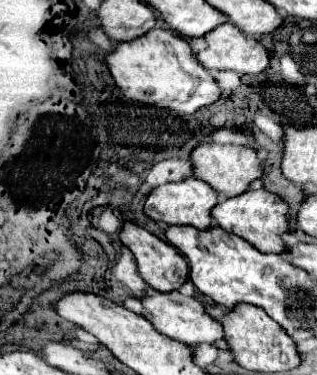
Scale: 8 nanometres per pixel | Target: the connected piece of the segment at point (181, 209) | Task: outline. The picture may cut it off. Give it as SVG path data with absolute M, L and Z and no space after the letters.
M188 177L182 181L170 181L152 189L146 197L144 213L150 219L164 221L168 225L192 225L196 229L208 229L212 225L210 209L214 207L214 203L218 203L216 191L204 181L198 181L196 177Z

